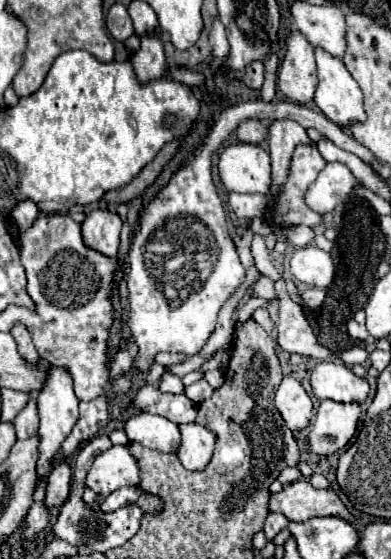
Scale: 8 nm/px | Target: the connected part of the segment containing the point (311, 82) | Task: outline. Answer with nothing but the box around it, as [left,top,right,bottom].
[278,27,318,105]

